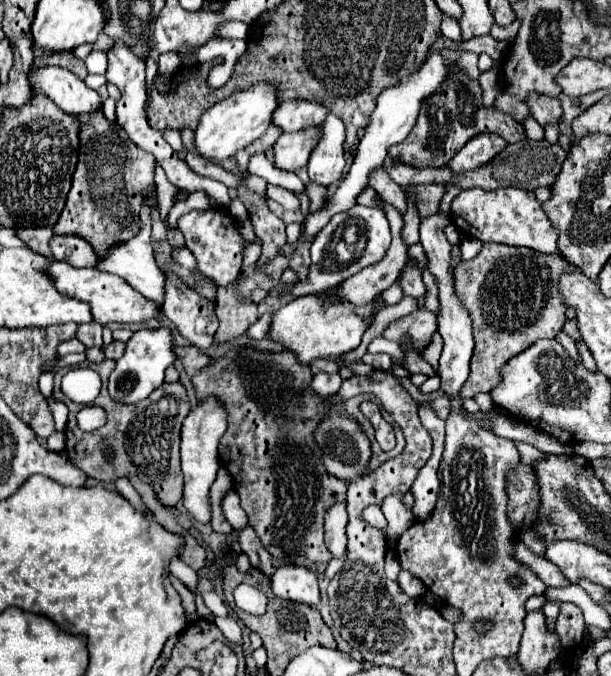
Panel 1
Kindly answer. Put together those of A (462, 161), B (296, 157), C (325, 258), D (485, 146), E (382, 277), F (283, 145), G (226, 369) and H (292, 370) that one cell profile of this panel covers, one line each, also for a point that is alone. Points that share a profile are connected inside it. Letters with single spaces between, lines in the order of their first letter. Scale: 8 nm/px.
A D
B F
C
E
G H

